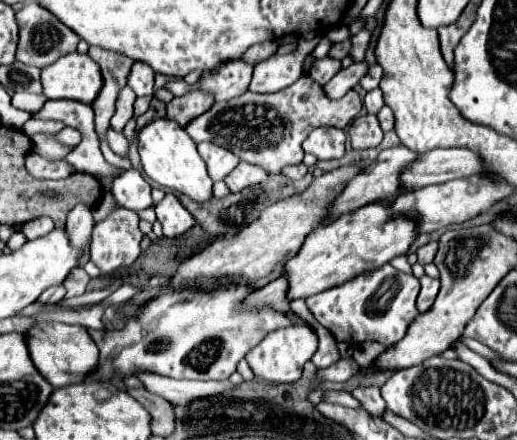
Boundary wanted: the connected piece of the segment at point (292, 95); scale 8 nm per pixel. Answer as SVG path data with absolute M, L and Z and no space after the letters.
M309 53L305 57L305 73L285 91L259 95L259 93L243 93L231 101L215 103L207 113L193 119L187 127L187 133L195 143L215 143L223 149L235 153L241 161L263 167L267 173L281 175L281 171L289 165L299 165L303 159L301 143L307 135L317 127L339 127L343 129L351 123L361 111L361 97L355 89L345 93L341 99L329 99L321 85L317 85L307 71L311 69L315 57Z

